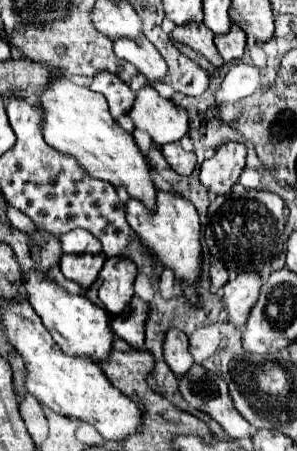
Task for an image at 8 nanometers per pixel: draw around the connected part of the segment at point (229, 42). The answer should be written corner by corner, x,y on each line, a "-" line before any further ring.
233,22
227,34
215,36
215,44
217,44
217,50
225,62
239,60
245,52
245,32
239,28
239,24

